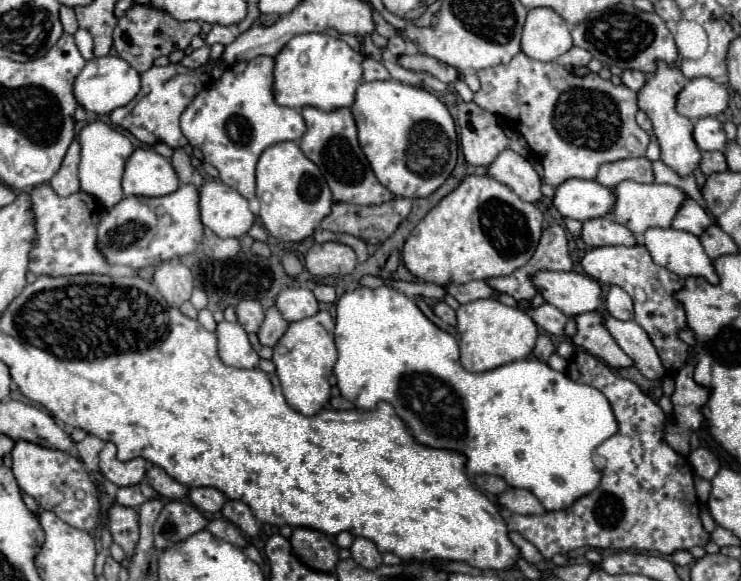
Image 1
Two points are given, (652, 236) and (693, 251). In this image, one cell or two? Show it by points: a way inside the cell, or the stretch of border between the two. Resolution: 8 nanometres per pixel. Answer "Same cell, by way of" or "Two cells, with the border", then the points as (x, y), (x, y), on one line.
Same cell, by way of (674, 245), (695, 246)

